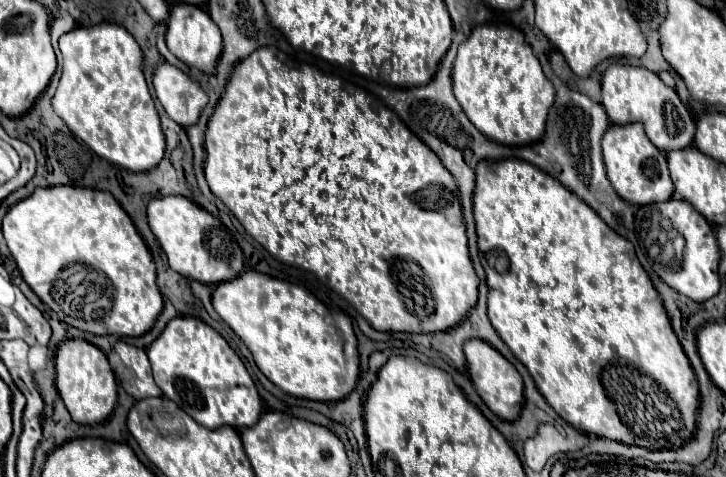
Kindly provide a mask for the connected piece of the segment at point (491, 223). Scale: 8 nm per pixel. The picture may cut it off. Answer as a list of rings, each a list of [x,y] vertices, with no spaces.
[[[521,159],[479,161],[477,183],[473,193],[473,217],[477,225],[477,237],[479,237],[477,239],[479,259],[487,273],[487,285],[489,285],[487,305],[489,305],[491,325],[495,327],[495,331],[499,331],[499,337],[507,343],[511,353],[529,369],[535,385],[537,387],[541,385],[539,389],[541,395],[557,411],[557,415],[563,417],[567,423],[571,423],[577,431],[593,433],[627,445],[639,445],[645,449],[677,449],[683,443],[687,443],[695,433],[695,413],[699,407],[697,379],[693,375],[687,355],[681,349],[677,335],[673,333],[673,327],[669,323],[661,297],[655,291],[647,271],[643,269],[643,265],[635,255],[635,247],[627,239],[619,237],[613,229],[609,229],[587,203],[583,203],[575,193],[563,187],[557,179],[553,179],[539,167]]]

